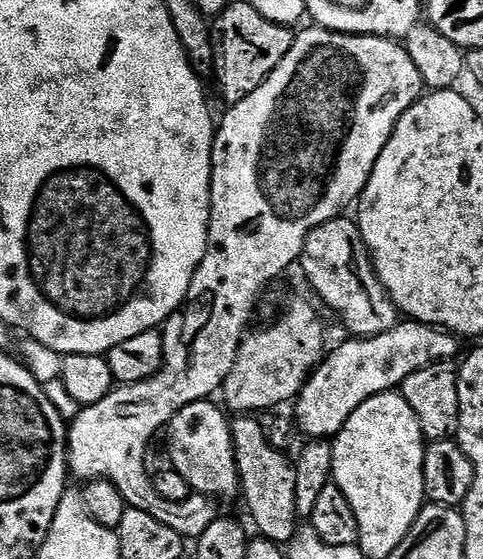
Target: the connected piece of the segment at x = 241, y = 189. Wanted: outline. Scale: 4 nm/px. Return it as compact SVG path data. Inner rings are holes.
M309 25L302 35L298 34L293 41L293 48L279 61L276 69L243 101L232 104L225 116L220 116L219 126L215 131L213 141L213 176L211 177L211 205L213 206L209 220L209 247L205 250L203 261L197 266L195 277L189 286L189 297L185 300L179 313L169 316L163 327L165 337L165 364L161 366L160 373L151 376L147 381L137 383L120 384L113 388L103 401L84 406L78 416L74 418L67 431L67 450L69 452L69 468L72 476L81 478L81 481L90 479L107 479L111 481L123 494L126 504L130 507L141 509L149 513L155 520L163 525L170 526L175 532L185 537L186 540L195 541L207 531L207 527L214 523L220 516L221 511L217 505L218 500L214 496L203 495L192 492L187 500L177 502L168 501L162 497L155 488L152 474L147 471L147 449L153 437L168 426L170 420L178 415L187 405L194 401L205 401L213 394L220 392L225 385L227 373L231 373L231 365L235 365L237 350L241 348L241 342L245 340L250 330L249 322L253 319L253 310L261 299L268 283L273 283L289 266L296 264L301 258L301 251L305 248L305 238L319 225L338 218L349 206L356 204L363 192L371 173L375 169L375 161L379 161L379 153L387 145L399 117L413 103L416 103L423 94L423 80L419 69L415 65L409 52L398 40L386 39L383 35L344 35L338 31L328 31L325 27Z

